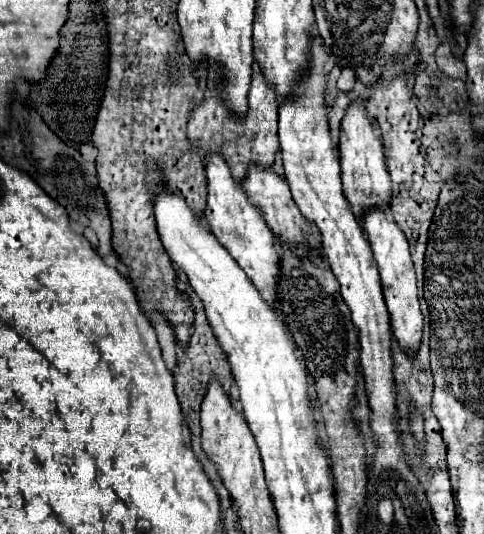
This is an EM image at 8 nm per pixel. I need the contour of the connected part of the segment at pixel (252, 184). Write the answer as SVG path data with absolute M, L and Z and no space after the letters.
M249 165L247 169L247 177L243 179L243 189L245 193L249 193L249 201L255 203L263 215L267 225L271 227L273 233L277 233L283 241L287 243L299 243L303 245L315 245L317 249L321 249L321 233L317 233L317 225L313 225L313 221L305 221L305 217L301 215L301 211L297 209L289 185L285 181L285 177L277 175L273 171L273 167L261 167L261 165Z

